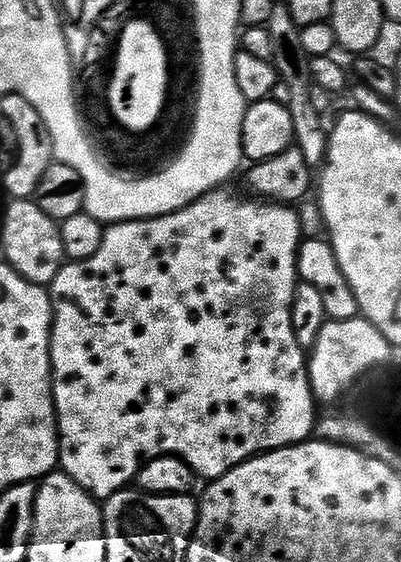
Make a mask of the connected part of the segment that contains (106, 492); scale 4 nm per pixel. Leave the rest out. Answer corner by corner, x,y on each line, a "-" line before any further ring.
224,187
215,189
170,215
107,226
102,247
98,247
90,259
61,265
52,281
52,398
60,432
59,468
92,497
107,499
129,488
142,466
155,457
182,459
197,478
205,477
205,482
211,483
251,457
287,445
300,445
313,436
318,402
308,382
306,353
298,347
292,322
294,291
298,284
296,252
302,240
300,217
295,208
287,205
263,199
247,201
228,191

